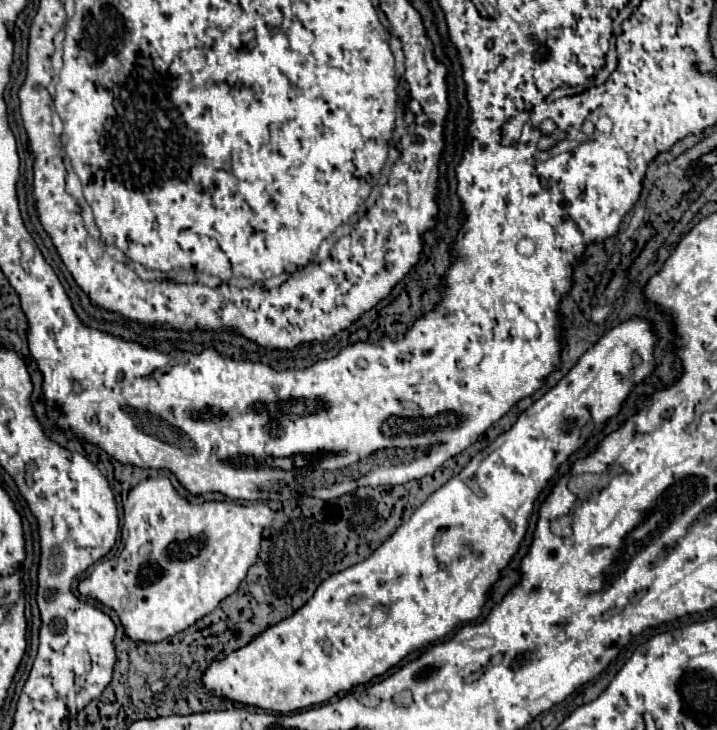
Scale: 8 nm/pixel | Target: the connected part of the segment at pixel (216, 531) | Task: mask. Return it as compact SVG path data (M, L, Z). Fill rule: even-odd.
M147 478L143 482L139 482L131 492L129 492L129 498L127 498L127 504L123 506L125 508L125 518L123 518L123 528L121 528L121 540L123 540L123 550L111 558L111 560L101 560L95 564L93 572L83 578L79 582L79 594L81 596L91 596L93 600L101 602L103 606L111 608L117 612L123 628L125 628L125 636L133 642L161 642L165 638L171 638L179 632L183 632L185 628L193 626L197 620L201 620L203 616L207 616L209 612L215 610L215 606L227 598L229 594L233 594L237 590L237 586L241 584L241 580L245 578L249 566L257 560L257 554L259 554L259 542L261 542L261 532L271 524L273 516L271 516L271 510L267 506L261 506L261 504L255 504L255 506L243 506L243 504L235 504L235 502L203 502L203 504L189 504L187 500L183 500L175 488L171 486L171 482L167 478Z

